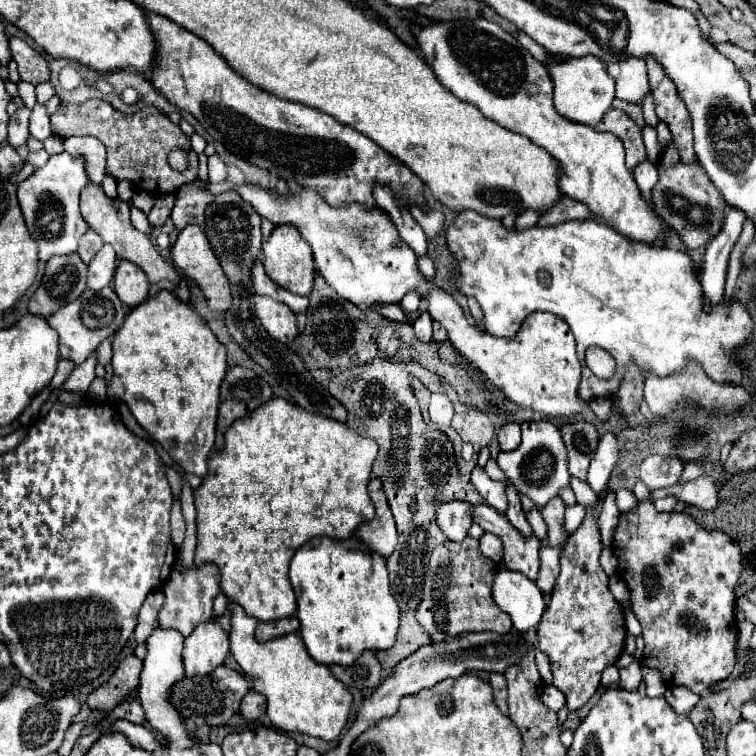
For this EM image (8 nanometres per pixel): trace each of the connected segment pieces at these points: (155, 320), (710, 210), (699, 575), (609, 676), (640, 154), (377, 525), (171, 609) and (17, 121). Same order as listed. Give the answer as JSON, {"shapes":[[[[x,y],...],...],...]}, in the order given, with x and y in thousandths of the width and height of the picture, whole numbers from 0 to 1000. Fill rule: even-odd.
{"shapes":[[[[210,384],[208,392],[173,407],[163,431],[149,444],[149,503],[142,521],[163,529],[187,566],[205,579],[224,603],[250,627],[271,630],[276,598],[284,585],[284,558],[290,537],[290,508],[298,500],[298,458],[284,447],[271,423],[224,384]]],[[[890,188],[877,198],[869,222],[872,222],[872,241],[866,243],[864,262],[861,262],[866,280],[898,310],[898,315],[906,320],[909,328],[933,325],[954,304],[959,275],[962,275],[959,262],[943,249],[938,233],[933,230],[925,214],[906,217],[898,209],[896,193]],[[888,265],[898,265],[903,275],[896,278]]],[[[861,661],[845,664],[837,675],[819,683],[819,696],[813,698],[811,720],[813,722],[808,722],[808,728],[819,738],[816,759],[827,767],[827,772],[835,780],[835,807],[840,810],[843,820],[848,823],[848,831],[851,831],[853,860],[851,860],[851,873],[848,876],[853,881],[872,884],[874,892],[877,892],[877,899],[885,907],[903,905],[903,907],[914,910],[922,918],[930,918],[938,910],[940,902],[964,897],[967,889],[970,889],[970,881],[972,881],[972,849],[975,849],[975,820],[970,815],[972,815],[972,775],[975,775],[975,767],[978,767],[978,759],[980,759],[980,728],[978,728],[978,722],[972,717],[967,717],[967,712],[956,704],[948,704],[948,701],[938,704],[938,701],[922,696],[917,690],[917,685],[909,683],[906,677],[869,677]]],[[[816,881],[800,884],[798,892],[795,892],[795,907],[806,910],[806,907],[816,907],[816,905],[819,905],[819,886],[816,886]]],[[[808,143],[798,153],[798,159],[787,167],[787,172],[808,175],[816,183],[824,185],[827,198],[829,198],[829,220],[832,222],[840,222],[845,214],[856,212],[856,201],[853,201],[848,172],[845,172],[845,167],[827,148]]],[[[493,632],[488,638],[488,656],[496,667],[496,685],[488,693],[478,693],[470,706],[472,712],[478,712],[493,730],[504,733],[507,738],[515,735],[515,730],[522,728],[525,722],[525,701],[522,701],[522,688],[515,672],[515,664],[509,659],[504,635]]],[[[279,743],[253,749],[245,757],[226,757],[218,770],[218,799],[210,810],[210,828],[234,831],[242,841],[250,841],[263,825],[282,820],[282,794],[292,783],[290,778],[290,751]]],[[[28,140],[12,156],[12,180],[9,180],[9,188],[15,193],[20,193],[20,196],[33,190],[36,183],[38,183],[38,172],[36,172],[38,169],[38,151],[41,151],[41,146]]]]}

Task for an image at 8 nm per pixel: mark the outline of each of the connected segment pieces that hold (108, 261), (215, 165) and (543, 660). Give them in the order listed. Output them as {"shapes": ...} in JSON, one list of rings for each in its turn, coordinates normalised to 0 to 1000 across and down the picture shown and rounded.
{"shapes":[[[[139,323],[128,339],[118,347],[118,360],[115,360],[115,381],[120,384],[134,384],[147,376],[147,368],[155,354],[155,339],[144,323]]],[[[282,204],[276,206],[276,241],[295,241],[295,238],[298,238],[298,217],[287,204]]],[[[710,860],[708,873],[710,873],[710,884],[713,884],[713,892],[716,892],[718,902],[721,902],[724,907],[731,905],[731,892],[729,892],[729,873],[726,873],[726,868],[724,868],[721,862]]]]}

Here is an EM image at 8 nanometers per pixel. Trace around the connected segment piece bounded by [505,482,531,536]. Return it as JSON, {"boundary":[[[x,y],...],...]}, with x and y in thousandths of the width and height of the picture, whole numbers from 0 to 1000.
{"boundary":[[[668,638],[668,651],[671,651],[671,659],[673,659],[673,672],[671,672],[671,685],[673,690],[692,706],[692,709],[702,709],[702,698],[694,688],[694,680],[689,675],[689,664],[687,664],[687,653],[684,648],[679,646],[676,638]]]}

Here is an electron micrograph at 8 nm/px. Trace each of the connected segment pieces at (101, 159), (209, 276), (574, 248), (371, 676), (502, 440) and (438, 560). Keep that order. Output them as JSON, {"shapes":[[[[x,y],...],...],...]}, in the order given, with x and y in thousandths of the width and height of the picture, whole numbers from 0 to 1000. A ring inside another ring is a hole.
{"shapes":[[[[122,180],[91,181],[83,184],[85,198],[97,204],[110,204],[118,217],[118,235],[123,243],[136,243],[136,235],[142,233],[140,197],[135,188]]],[[[247,296],[237,312],[234,312],[234,320],[226,325],[226,341],[229,341],[229,349],[234,354],[242,357],[242,362],[247,368],[253,368],[263,381],[266,386],[271,389],[274,394],[274,405],[279,410],[287,410],[287,413],[295,413],[303,407],[306,402],[306,386],[303,386],[303,376],[298,370],[298,362],[292,360],[292,352],[287,349],[287,341],[282,339],[282,331],[276,328],[276,320],[274,315],[269,312],[269,302],[266,299],[258,299],[258,296]]],[[[610,280],[591,302],[589,312],[594,331],[602,339],[599,373],[612,389],[628,392],[636,402],[639,421],[631,423],[631,434],[649,444],[671,447],[679,444],[689,426],[710,410],[731,413],[753,429],[763,452],[763,471],[771,484],[766,519],[774,529],[811,526],[827,497],[827,484],[832,481],[840,481],[851,497],[866,495],[877,500],[890,492],[903,492],[911,476],[919,476],[933,495],[951,508],[980,508],[983,503],[983,487],[972,476],[972,466],[996,444],[996,421],[985,402],[972,394],[954,397],[935,410],[925,360],[906,333],[835,320],[784,288],[755,291],[724,302],[705,299],[684,307],[681,302],[665,302],[663,291],[647,291],[642,286],[631,286],[631,280]],[[779,458],[792,458],[813,474],[816,495],[808,503],[787,503],[784,492],[776,487],[774,463]]],[[[480,862],[478,870],[464,881],[438,881],[438,889],[462,910],[493,913],[504,902],[504,878],[496,862]]],[[[681,558],[665,563],[657,577],[660,577],[660,590],[665,598],[676,598],[676,595],[687,593],[687,587],[689,587],[689,566]]],[[[615,712],[612,717],[589,717],[570,733],[567,759],[562,765],[560,794],[552,802],[552,823],[567,836],[573,849],[586,841],[602,843],[622,836],[648,835],[669,839],[679,825],[649,791],[649,772],[660,749],[636,733],[634,714]]]]}

